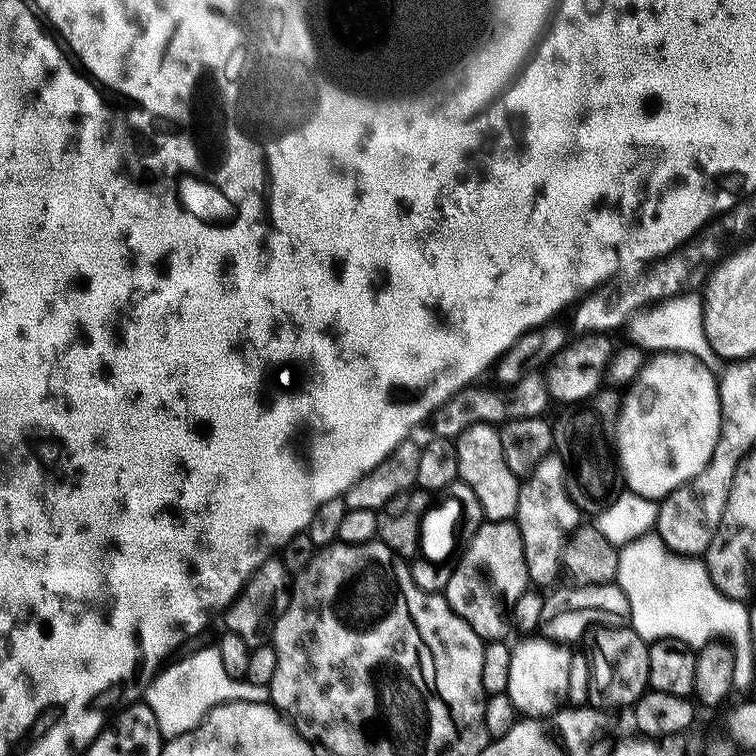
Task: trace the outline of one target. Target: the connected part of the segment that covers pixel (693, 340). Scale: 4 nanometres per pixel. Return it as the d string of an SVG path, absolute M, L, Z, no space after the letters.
M685 294L676 296L673 300L664 300L661 304L654 304L637 312L626 325L631 343L636 347L647 350L649 353L657 352L685 352L698 362L702 362L714 373L719 373L722 368L720 355L710 346L704 329L704 302L699 295Z

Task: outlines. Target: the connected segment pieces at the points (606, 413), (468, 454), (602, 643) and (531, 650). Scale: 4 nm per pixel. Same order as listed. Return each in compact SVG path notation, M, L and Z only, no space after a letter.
M604 386L594 397L596 412L591 408L591 403L581 402L565 407L564 413L552 424L554 452L562 458L568 493L580 505L581 513L601 512L606 505L614 503L622 491L622 473L616 446L610 435L616 431L621 403L621 393L611 386Z
M475 424L466 429L455 441L458 454L458 478L474 490L478 502L482 506L485 521L512 520L518 510L518 494L521 477L510 470L506 463L506 454L502 454L502 438L500 428L490 424Z
M631 626L601 628L595 633L596 649L590 652L592 681L588 691L588 704L601 710L608 708L631 709L644 692L649 691L650 674L649 641L641 638Z
M526 638L520 645L512 648L510 658L510 682L508 683L508 697L514 702L517 713L524 718L543 718L552 715L567 701L570 686L570 658L572 652L565 645L556 644L552 640L543 638Z

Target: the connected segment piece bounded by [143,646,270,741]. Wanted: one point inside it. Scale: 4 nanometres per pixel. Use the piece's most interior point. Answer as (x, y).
(181, 695)

